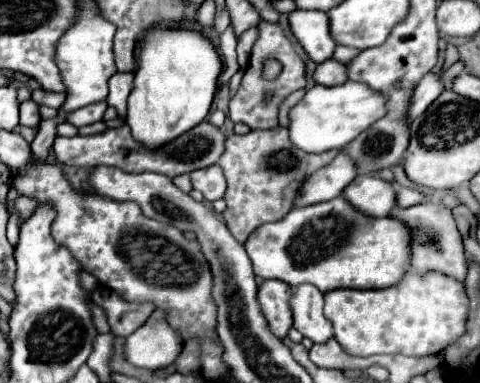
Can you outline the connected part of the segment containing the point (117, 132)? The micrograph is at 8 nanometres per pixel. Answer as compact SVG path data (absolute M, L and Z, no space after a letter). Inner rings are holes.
M203 120L195 128L177 136L175 140L159 146L157 150L149 150L139 140L135 140L131 136L129 126L123 124L119 128L107 128L105 132L91 134L91 136L73 136L73 138L57 136L53 150L57 154L59 164L87 166L87 168L115 166L115 168L121 168L123 172L157 172L157 174L175 178L175 176L189 174L193 170L209 168L217 164L219 156L225 152L225 134L221 128L213 126L209 120Z

